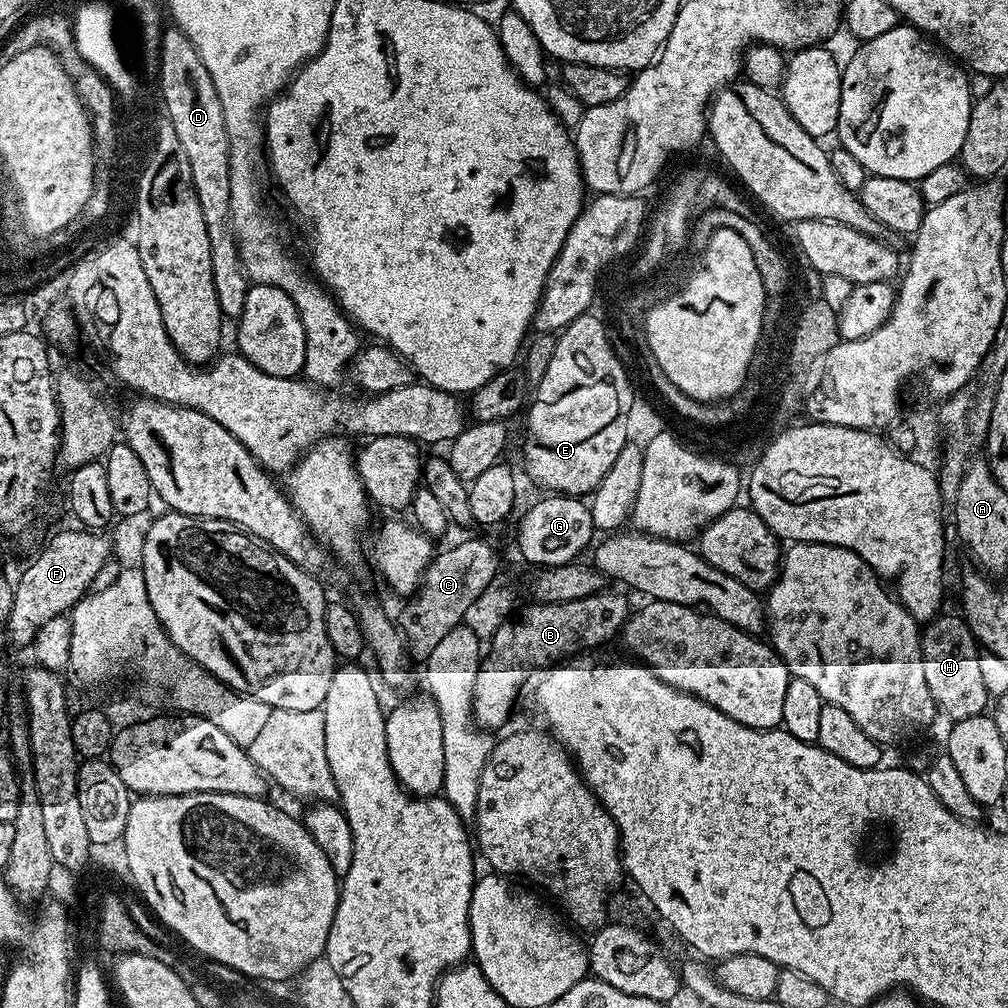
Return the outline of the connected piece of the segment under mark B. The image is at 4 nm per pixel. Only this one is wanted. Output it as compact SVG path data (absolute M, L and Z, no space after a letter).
M605 590L603 592L596 593L595 596L587 596L586 598L574 598L574 602L562 602L561 604L541 604L539 602L528 602L528 605L521 610L517 616L509 615L505 618L501 624L498 626L497 630L490 639L490 646L492 646L492 653L488 657L483 657L482 663L477 667L475 676L472 680L472 711L470 713L471 719L474 721L475 727L480 730L488 730L484 728L500 728L508 720L508 715L512 712L512 707L516 704L516 695L524 688L524 683L532 676L532 671L535 668L540 668L539 670L547 669L549 666L559 665L561 662L567 661L569 658L575 657L572 656L575 654L579 648L592 648L595 644L600 644L603 640L608 639L610 636L614 635L621 629L624 621L628 619L630 615L630 607L620 596L615 596L611 590Z

